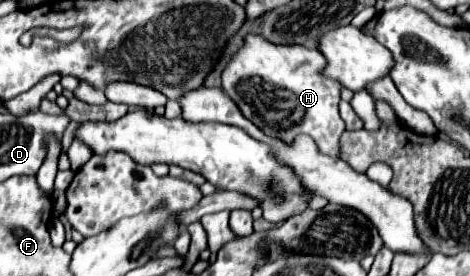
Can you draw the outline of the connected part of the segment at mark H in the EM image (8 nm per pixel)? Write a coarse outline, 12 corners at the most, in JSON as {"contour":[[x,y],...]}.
{"contour":[[247,33],[223,91],[271,137],[339,157],[325,57]]}

